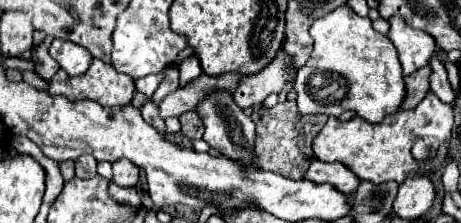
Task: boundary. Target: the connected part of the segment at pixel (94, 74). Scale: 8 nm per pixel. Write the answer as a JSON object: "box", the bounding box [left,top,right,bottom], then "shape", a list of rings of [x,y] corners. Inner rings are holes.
{"box":[49,60,135,106],"shape":[[[93,60],[89,70],[81,76],[69,76],[63,70],[49,82],[51,96],[65,96],[67,100],[95,100],[101,106],[125,106],[133,100],[135,80],[119,74],[111,64]]]}

